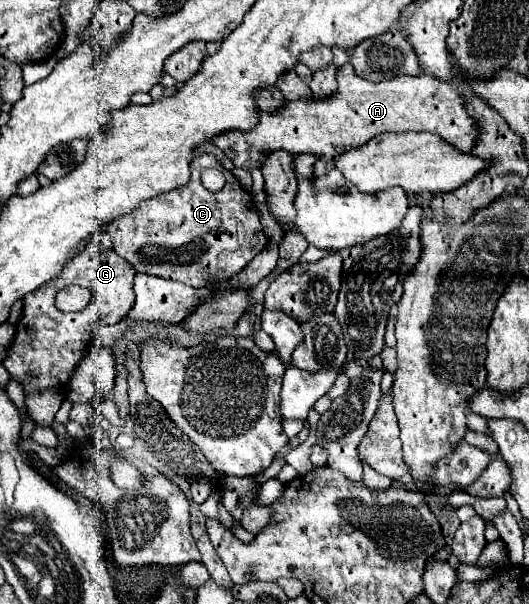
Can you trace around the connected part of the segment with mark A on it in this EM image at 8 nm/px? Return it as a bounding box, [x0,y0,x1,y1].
[213,64,479,170]

